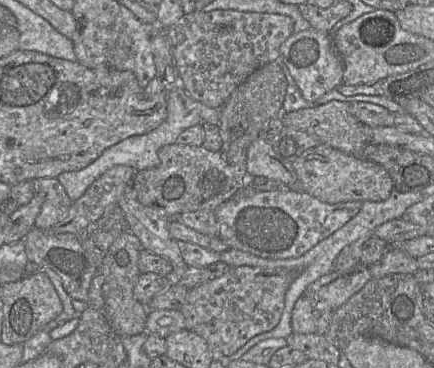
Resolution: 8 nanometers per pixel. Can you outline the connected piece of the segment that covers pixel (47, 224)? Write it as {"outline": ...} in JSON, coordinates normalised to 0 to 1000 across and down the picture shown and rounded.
{"outline":[[[92,484],[74,492],[81,527],[97,522],[104,530],[92,579],[81,595],[78,617],[113,625],[147,595],[166,546],[131,484]]]}

